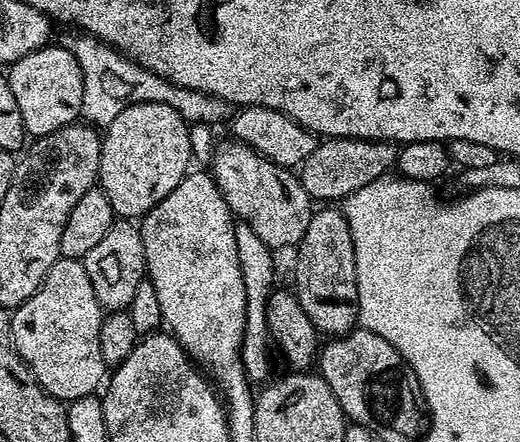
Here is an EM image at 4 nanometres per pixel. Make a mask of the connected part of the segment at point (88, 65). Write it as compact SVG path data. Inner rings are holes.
M76 34L70 35L66 40L63 39L62 45L76 57L84 77L80 112L85 123L96 128L107 128L114 120L114 116L118 116L118 112L143 102L170 104L170 108L174 108L189 124L216 122L219 118L231 119L234 113L233 103L226 102L223 98L215 98L213 94L205 94L202 90L175 86L168 78L156 74L153 70L147 70L116 47L109 46L107 42ZM79 36L84 38L79 38Z

